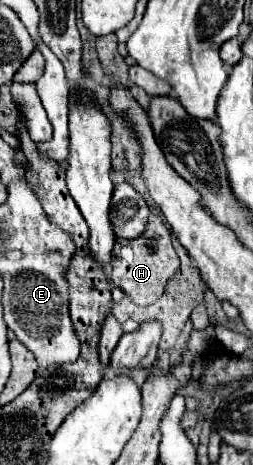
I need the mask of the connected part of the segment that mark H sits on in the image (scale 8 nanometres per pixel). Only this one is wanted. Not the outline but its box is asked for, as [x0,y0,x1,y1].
[111,226,179,306]

